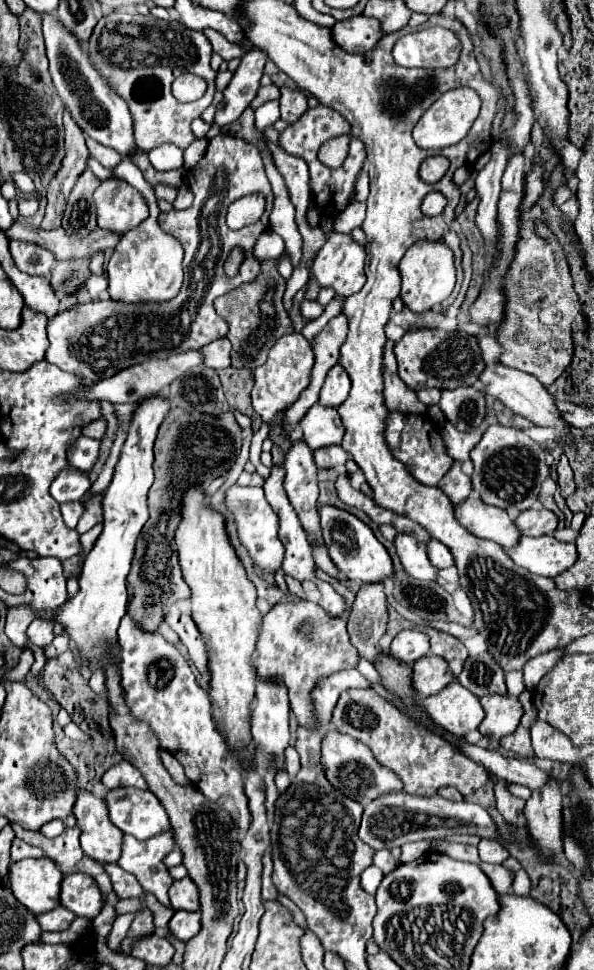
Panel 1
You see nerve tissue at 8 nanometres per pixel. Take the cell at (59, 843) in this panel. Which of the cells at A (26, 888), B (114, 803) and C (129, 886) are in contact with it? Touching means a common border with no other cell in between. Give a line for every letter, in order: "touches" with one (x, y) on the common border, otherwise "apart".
A: touches (55, 864)
B: apart
C: touches (109, 878)

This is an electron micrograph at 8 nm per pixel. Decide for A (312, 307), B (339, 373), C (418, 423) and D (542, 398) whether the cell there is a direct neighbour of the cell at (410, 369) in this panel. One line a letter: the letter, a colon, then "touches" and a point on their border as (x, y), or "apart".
A: apart
B: apart
C: apart
D: touches (481, 371)

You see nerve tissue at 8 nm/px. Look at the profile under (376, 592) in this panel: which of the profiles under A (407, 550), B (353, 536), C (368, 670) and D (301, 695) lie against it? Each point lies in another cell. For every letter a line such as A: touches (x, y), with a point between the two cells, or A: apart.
A: apart
B: touches (375, 581)
C: touches (367, 659)
D: touches (349, 639)

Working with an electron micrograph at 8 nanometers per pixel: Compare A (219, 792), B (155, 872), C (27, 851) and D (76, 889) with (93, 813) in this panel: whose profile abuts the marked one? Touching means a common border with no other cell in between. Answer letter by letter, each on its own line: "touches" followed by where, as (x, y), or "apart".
A: apart
B: touches (119, 848)
C: apart
D: apart

